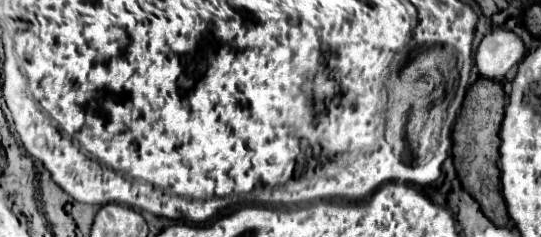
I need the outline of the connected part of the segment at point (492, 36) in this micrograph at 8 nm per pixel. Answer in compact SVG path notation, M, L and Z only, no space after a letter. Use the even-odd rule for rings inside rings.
M494 29L488 33L476 51L476 65L484 77L502 79L510 67L524 57L524 41L508 29Z

